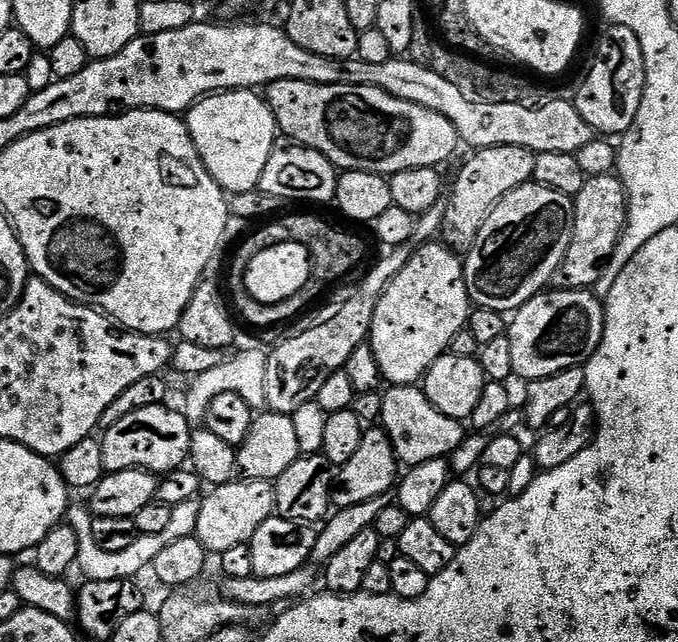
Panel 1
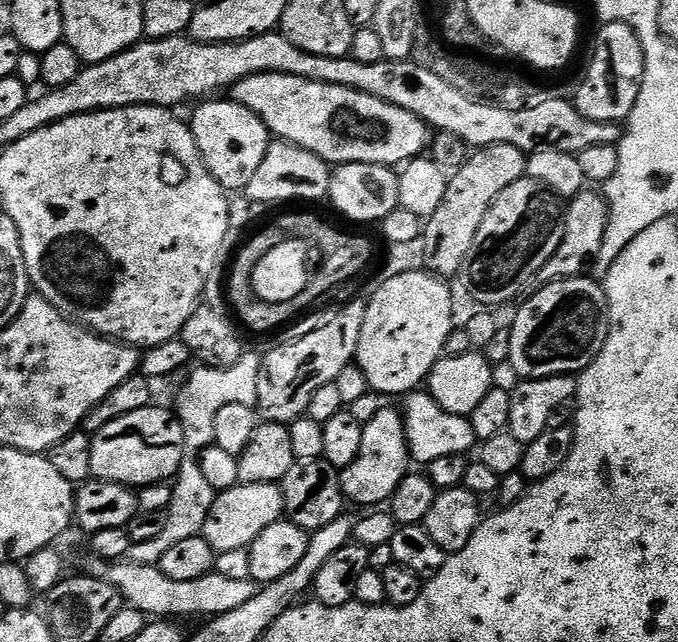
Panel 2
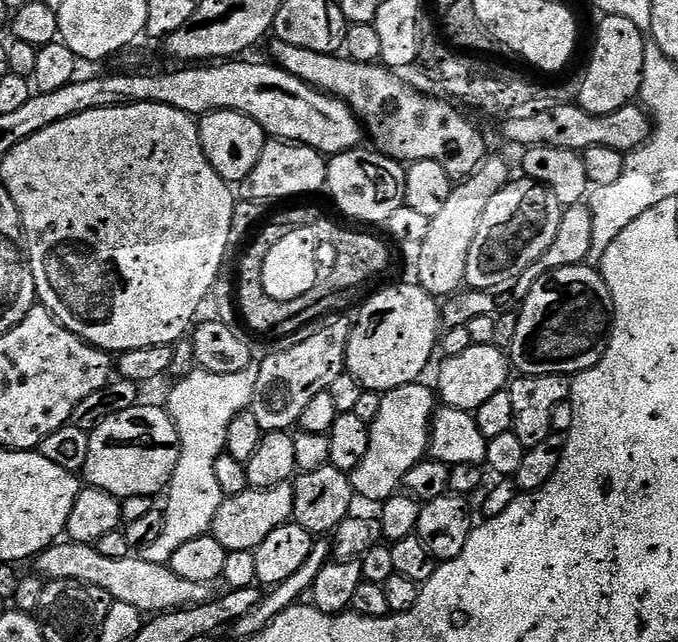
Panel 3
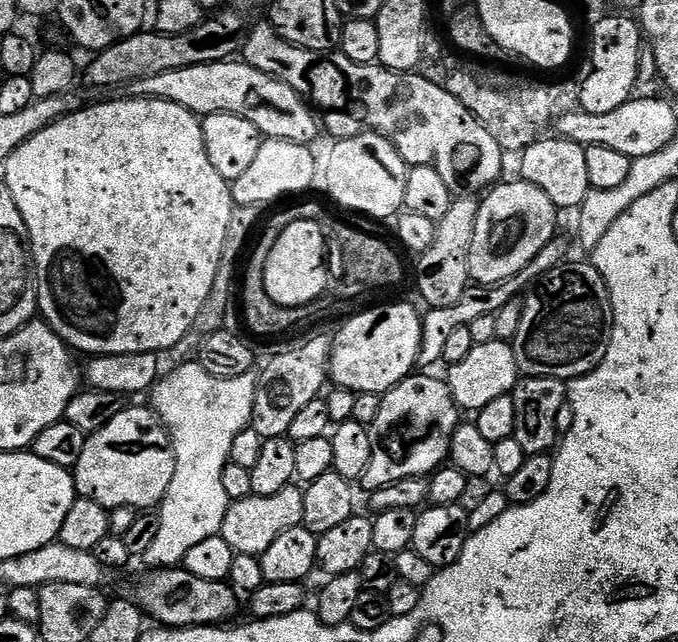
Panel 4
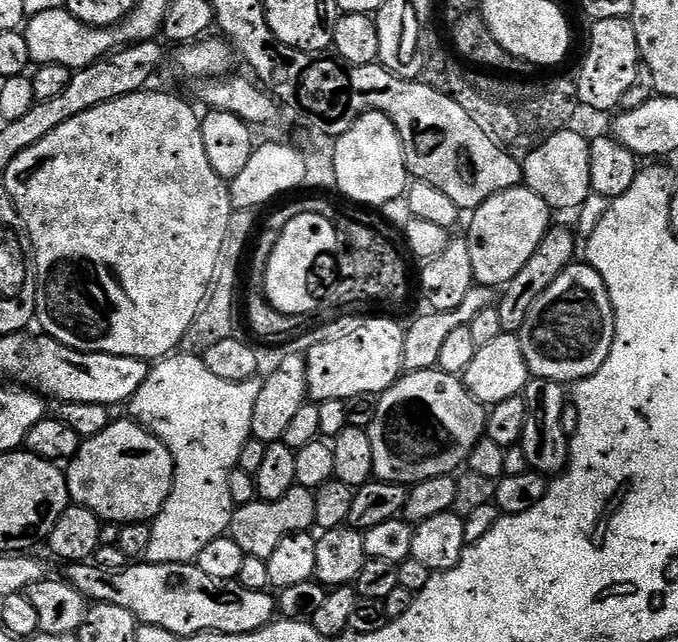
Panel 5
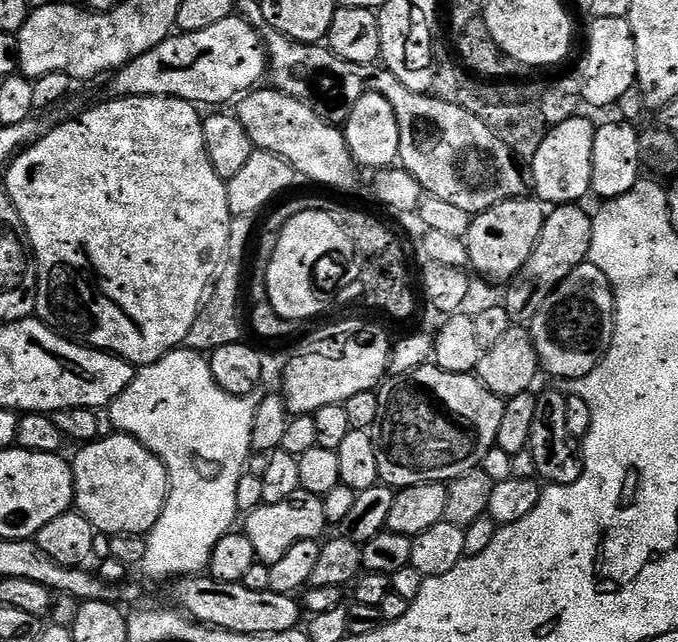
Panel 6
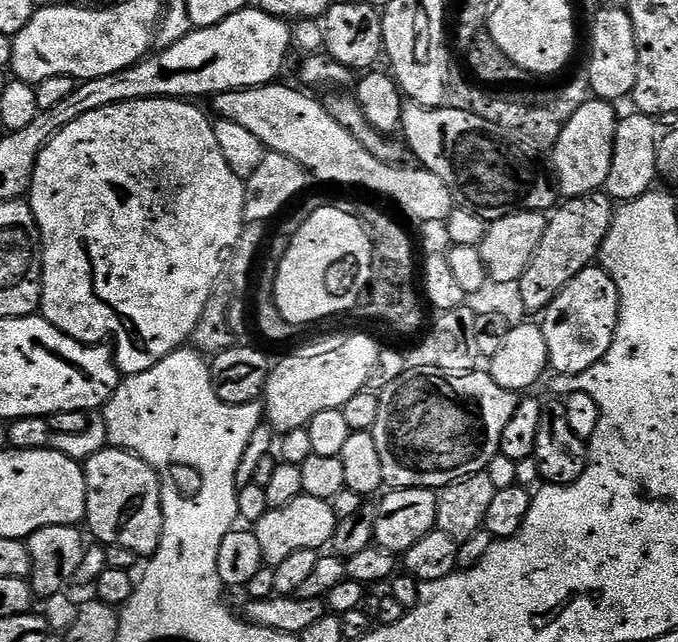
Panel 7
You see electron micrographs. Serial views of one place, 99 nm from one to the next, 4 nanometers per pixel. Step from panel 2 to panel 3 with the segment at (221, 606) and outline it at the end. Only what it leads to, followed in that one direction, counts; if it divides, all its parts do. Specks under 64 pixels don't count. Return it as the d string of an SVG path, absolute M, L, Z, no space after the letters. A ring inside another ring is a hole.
M57 542L49 546L45 552L35 557L35 571L45 581L73 580L86 582L90 586L98 586L98 590L106 590L115 602L127 602L130 606L138 606L145 614L171 612L177 608L190 608L194 604L205 604L213 599L212 584L189 582L186 578L178 578L168 564L155 564L147 558L133 554L126 558L105 558L91 544L73 544Z

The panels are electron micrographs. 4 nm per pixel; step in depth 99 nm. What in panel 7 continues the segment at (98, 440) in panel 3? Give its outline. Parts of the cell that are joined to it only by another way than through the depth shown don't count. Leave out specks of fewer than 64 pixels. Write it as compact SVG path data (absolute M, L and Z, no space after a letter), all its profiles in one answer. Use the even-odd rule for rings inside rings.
M104 446L82 464L86 478L87 531L104 546L122 546L138 558L151 558L162 542L164 511L160 497L160 476L142 458L121 448Z

